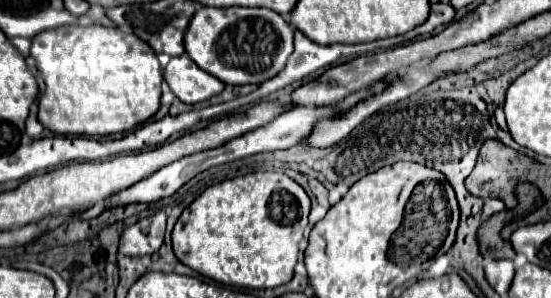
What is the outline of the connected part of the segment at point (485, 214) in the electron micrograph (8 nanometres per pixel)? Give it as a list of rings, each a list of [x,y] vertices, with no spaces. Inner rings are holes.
[[[486,198],[486,200],[484,200],[484,208],[482,208],[482,218],[486,220],[486,218],[490,218],[492,214],[496,214],[496,212],[500,212],[500,210],[504,210],[502,200],[496,200],[496,198]]]

